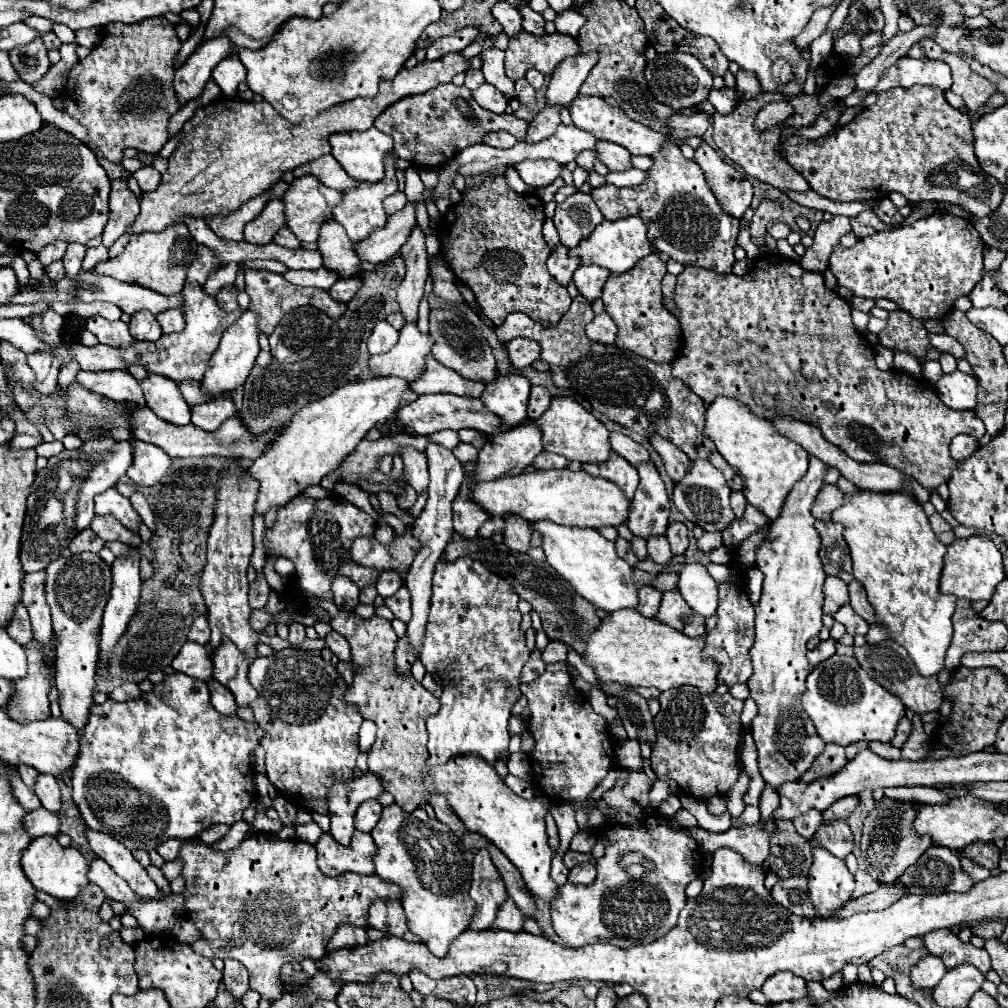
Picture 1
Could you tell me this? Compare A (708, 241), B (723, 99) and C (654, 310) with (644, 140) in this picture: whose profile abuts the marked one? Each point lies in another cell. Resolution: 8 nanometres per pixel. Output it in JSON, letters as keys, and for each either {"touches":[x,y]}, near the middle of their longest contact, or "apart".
{"A":{"touches":[660,148]},"B":"apart","C":"apart"}

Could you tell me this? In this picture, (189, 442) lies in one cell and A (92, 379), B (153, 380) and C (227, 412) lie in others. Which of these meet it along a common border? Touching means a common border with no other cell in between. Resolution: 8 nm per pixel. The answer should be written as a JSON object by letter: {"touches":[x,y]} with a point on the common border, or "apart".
{"A":{"touches":[138,406]},"B":{"touches":[165,419]},"C":{"touches":[211,430]}}

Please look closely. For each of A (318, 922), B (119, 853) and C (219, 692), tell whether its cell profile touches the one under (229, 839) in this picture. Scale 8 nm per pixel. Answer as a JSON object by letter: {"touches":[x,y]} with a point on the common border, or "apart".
{"A":{"touches":[231,849]},"B":"apart","C":"apart"}

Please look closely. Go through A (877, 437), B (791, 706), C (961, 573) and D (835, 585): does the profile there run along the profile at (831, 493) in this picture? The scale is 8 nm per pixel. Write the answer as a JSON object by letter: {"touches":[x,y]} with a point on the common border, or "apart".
{"A":"apart","B":{"touches":[814,502]},"C":"apart","D":"apart"}

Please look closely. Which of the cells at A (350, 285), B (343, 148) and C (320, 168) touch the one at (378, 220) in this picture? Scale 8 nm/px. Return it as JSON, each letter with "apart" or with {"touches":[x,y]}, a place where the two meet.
{"A":"apart","B":{"touches":[383,171]},"C":{"touches":[351,187]}}

